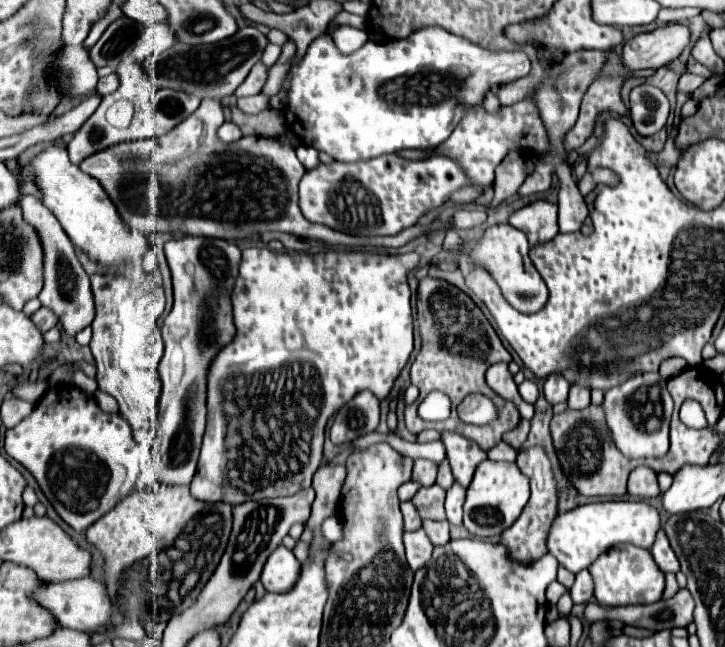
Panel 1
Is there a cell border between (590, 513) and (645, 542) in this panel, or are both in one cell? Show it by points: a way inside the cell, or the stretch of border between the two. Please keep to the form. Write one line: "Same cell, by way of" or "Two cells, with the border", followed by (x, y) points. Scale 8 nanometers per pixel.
Same cell, by way of (644, 543)

